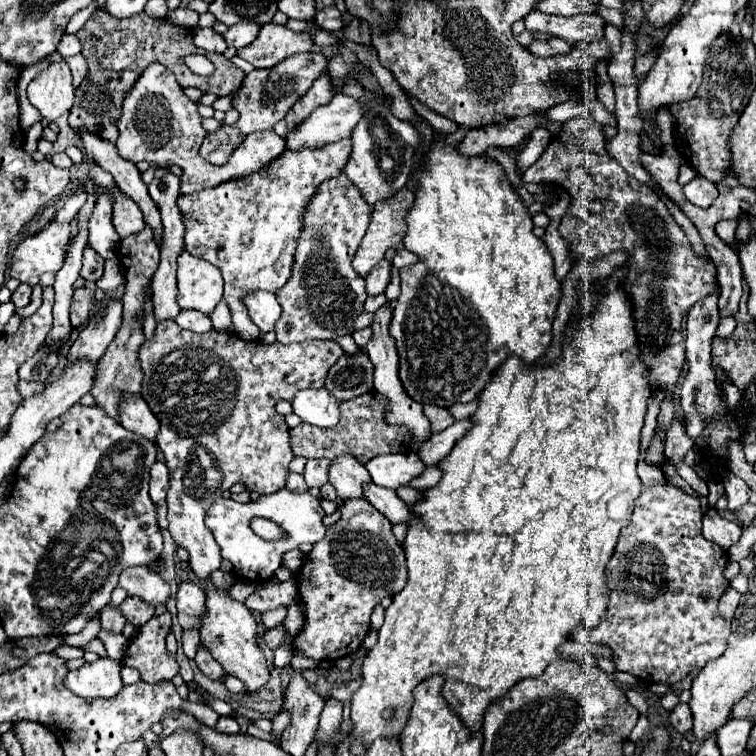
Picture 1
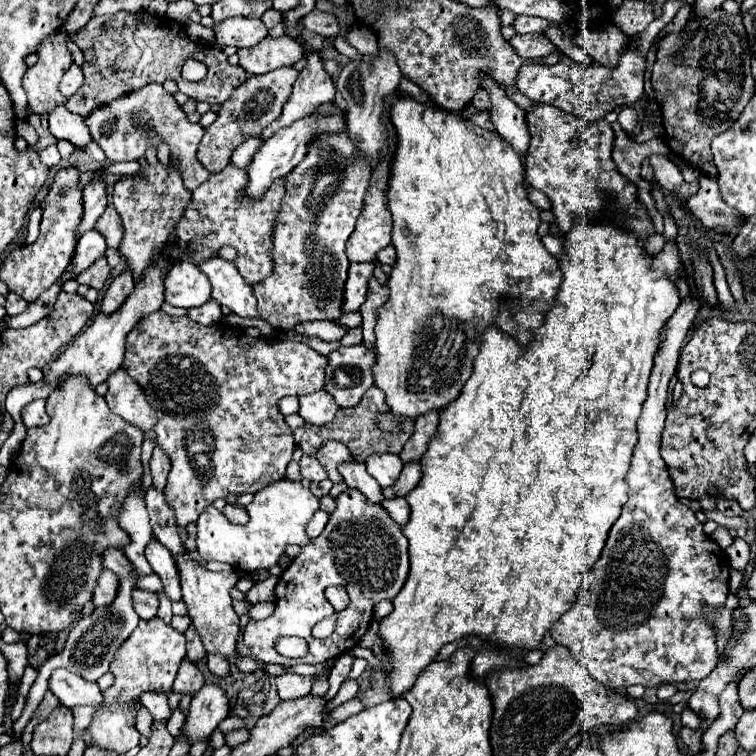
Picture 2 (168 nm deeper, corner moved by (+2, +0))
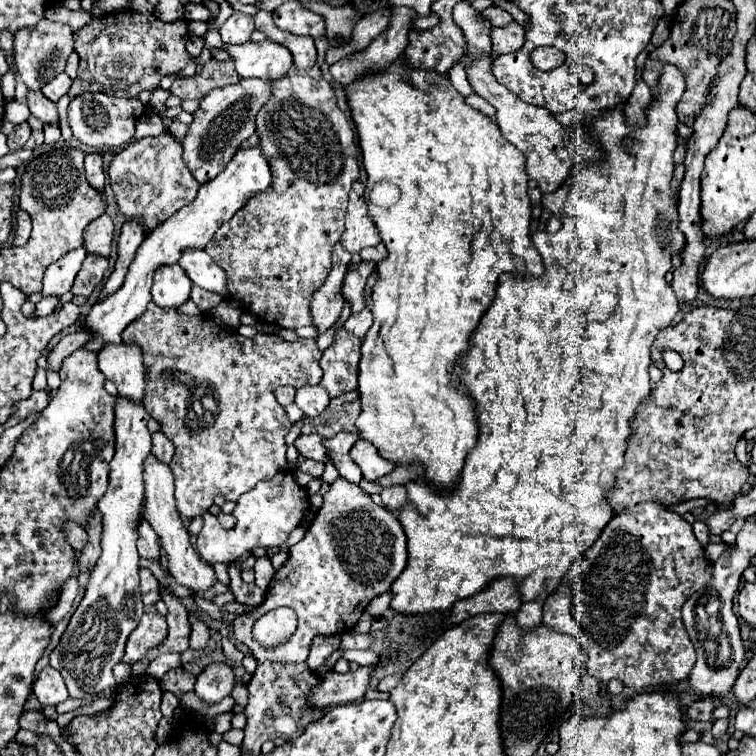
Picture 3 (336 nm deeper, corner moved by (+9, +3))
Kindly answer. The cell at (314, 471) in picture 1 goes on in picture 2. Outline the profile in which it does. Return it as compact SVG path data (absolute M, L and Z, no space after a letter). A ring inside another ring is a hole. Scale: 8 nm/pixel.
M303 455L301 461L299 461L299 465L301 465L303 479L307 479L307 481L323 481L323 479L327 479L325 469L319 465L319 461L315 457Z

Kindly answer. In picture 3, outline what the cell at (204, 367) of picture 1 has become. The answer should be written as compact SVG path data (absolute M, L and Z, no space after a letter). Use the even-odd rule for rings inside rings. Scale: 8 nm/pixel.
M154 302L148 310L124 328L122 340L138 344L144 352L146 394L142 404L152 418L160 422L160 430L176 446L170 468L176 478L178 510L184 518L196 518L214 504L214 496L222 494L236 502L244 492L252 490L260 480L286 470L286 434L292 428L284 408L274 400L274 388L282 384L318 384L322 378L322 352L314 338L286 342L280 336L256 334L254 340L240 336L236 330L218 326L210 316L188 316L176 308L164 310Z

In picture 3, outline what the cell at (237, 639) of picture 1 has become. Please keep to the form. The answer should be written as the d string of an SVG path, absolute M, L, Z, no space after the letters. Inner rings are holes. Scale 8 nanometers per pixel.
M148 454L146 462L144 462L144 488L146 488L146 494L144 494L146 510L142 512L142 516L150 522L154 532L160 536L164 550L168 552L168 570L170 570L172 578L178 584L190 588L194 594L208 590L216 582L214 570L208 562L202 562L202 558L196 554L196 548L192 548L192 542L190 542L192 536L184 528L184 520L180 518L180 512L176 510L172 470L168 464L162 464L154 454Z

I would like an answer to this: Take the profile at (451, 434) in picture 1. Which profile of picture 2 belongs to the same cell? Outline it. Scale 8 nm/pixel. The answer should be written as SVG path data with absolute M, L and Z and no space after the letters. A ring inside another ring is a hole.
M409 461L409 463L403 467L399 479L397 479L395 485L393 485L395 493L397 493L397 495L407 495L407 493L419 483L421 473L423 473L423 471L421 471L419 461Z

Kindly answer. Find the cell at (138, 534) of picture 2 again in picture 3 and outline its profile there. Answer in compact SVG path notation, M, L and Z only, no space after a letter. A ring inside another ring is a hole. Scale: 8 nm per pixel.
M116 396L114 406L114 434L116 452L110 464L108 490L98 502L98 510L104 518L102 556L90 574L86 596L72 614L60 644L50 654L50 666L56 668L70 692L70 698L88 698L112 688L116 684L112 666L124 656L128 634L138 626L144 604L138 588L138 550L136 550L136 526L140 520L140 504L144 500L142 464L150 454L150 430L146 428L150 416L142 402L128 402Z

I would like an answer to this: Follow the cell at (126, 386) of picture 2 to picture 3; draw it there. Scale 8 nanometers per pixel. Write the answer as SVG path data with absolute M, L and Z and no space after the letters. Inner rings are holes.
M136 344L104 346L98 354L100 372L112 380L120 396L126 396L134 402L144 398L144 364L142 350Z

